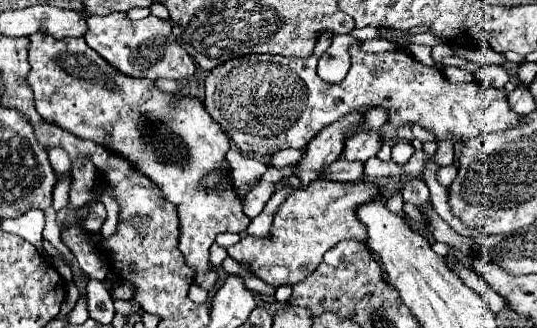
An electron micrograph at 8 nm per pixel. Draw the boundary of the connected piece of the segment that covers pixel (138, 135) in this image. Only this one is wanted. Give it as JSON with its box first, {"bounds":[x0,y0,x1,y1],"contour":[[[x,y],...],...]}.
{"bounds":[27,52,251,290],"contour":[[[91,52],[91,66],[89,62],[81,62],[81,56],[75,58],[65,54],[65,66],[67,70],[75,70],[73,74],[53,74],[51,56],[29,56],[29,64],[31,72],[27,80],[35,94],[35,108],[47,122],[57,124],[75,136],[91,138],[97,144],[111,148],[115,154],[125,156],[141,174],[149,176],[163,190],[169,202],[177,206],[181,220],[179,250],[185,254],[187,264],[195,270],[195,282],[201,288],[211,290],[217,280],[215,270],[209,270],[209,248],[215,242],[215,236],[219,232],[241,232],[249,226],[251,220],[243,214],[241,200],[235,196],[235,188],[225,186],[221,190],[205,190],[199,184],[207,172],[225,162],[225,154],[229,150],[227,134],[219,128],[217,122],[213,122],[203,104],[197,98],[179,98],[155,90],[151,80],[129,78],[109,66],[101,56],[97,56],[97,52]]]}

